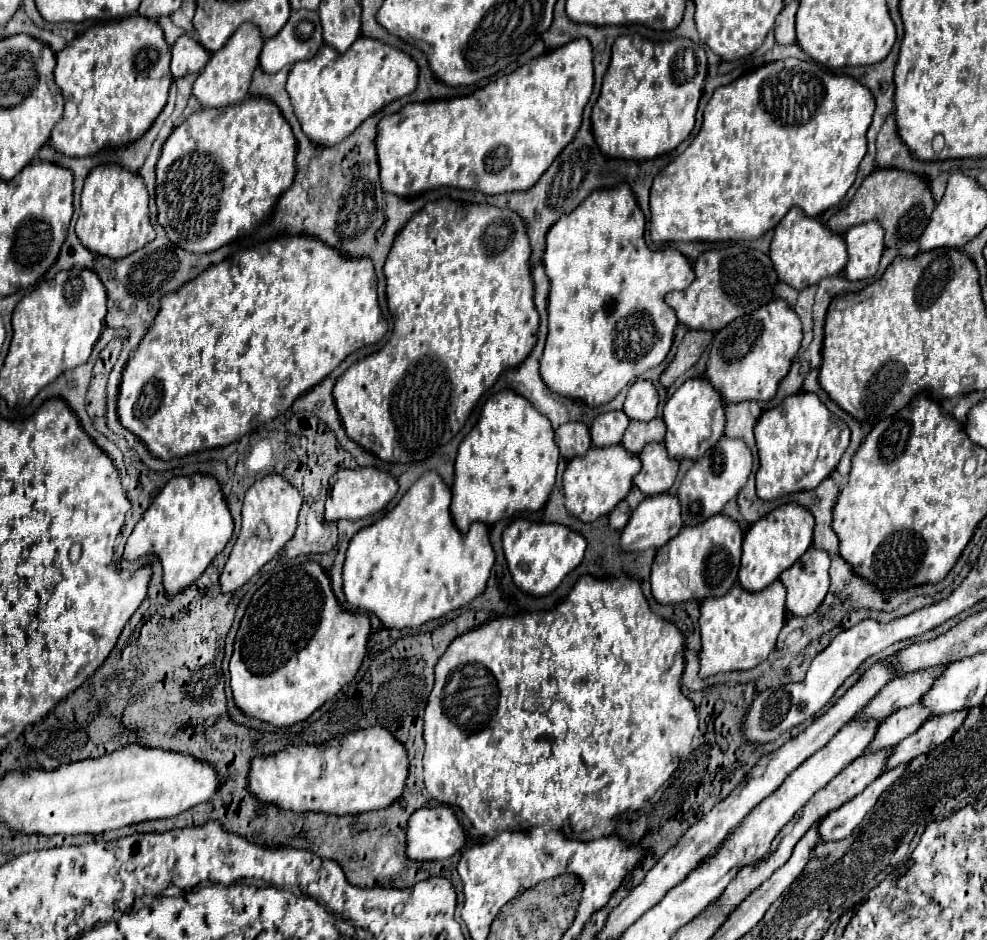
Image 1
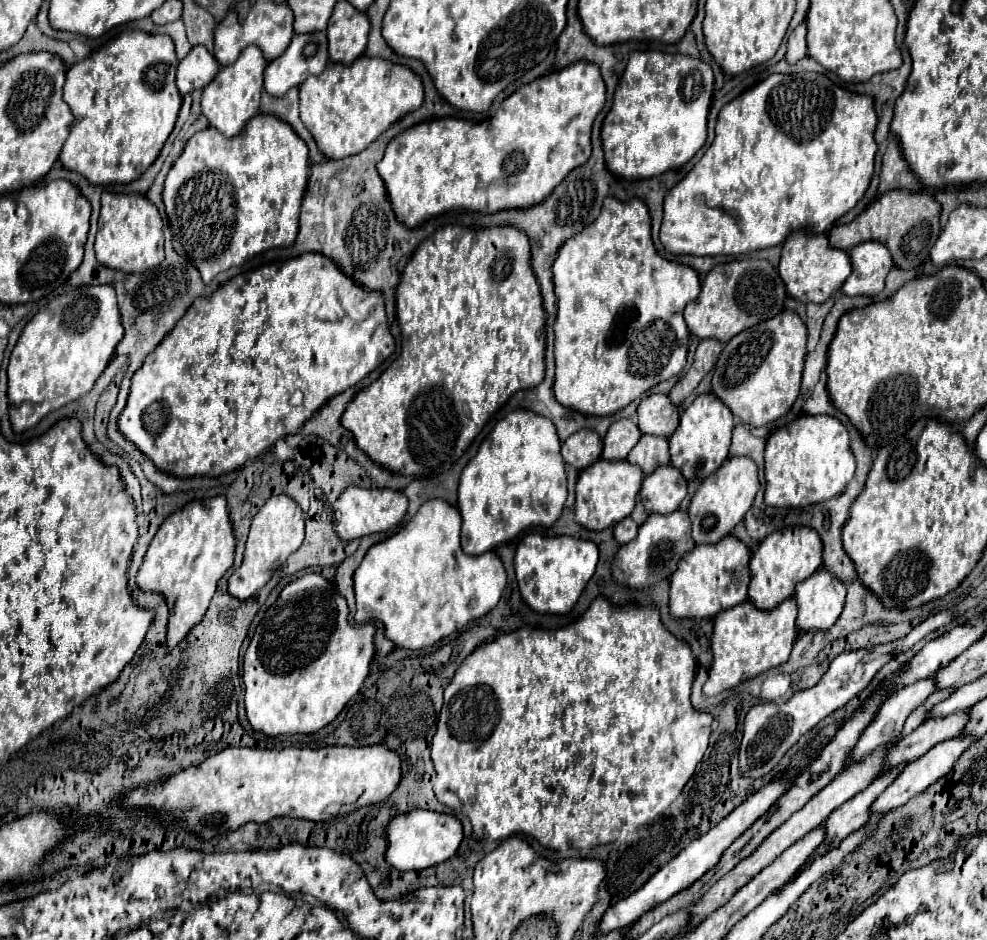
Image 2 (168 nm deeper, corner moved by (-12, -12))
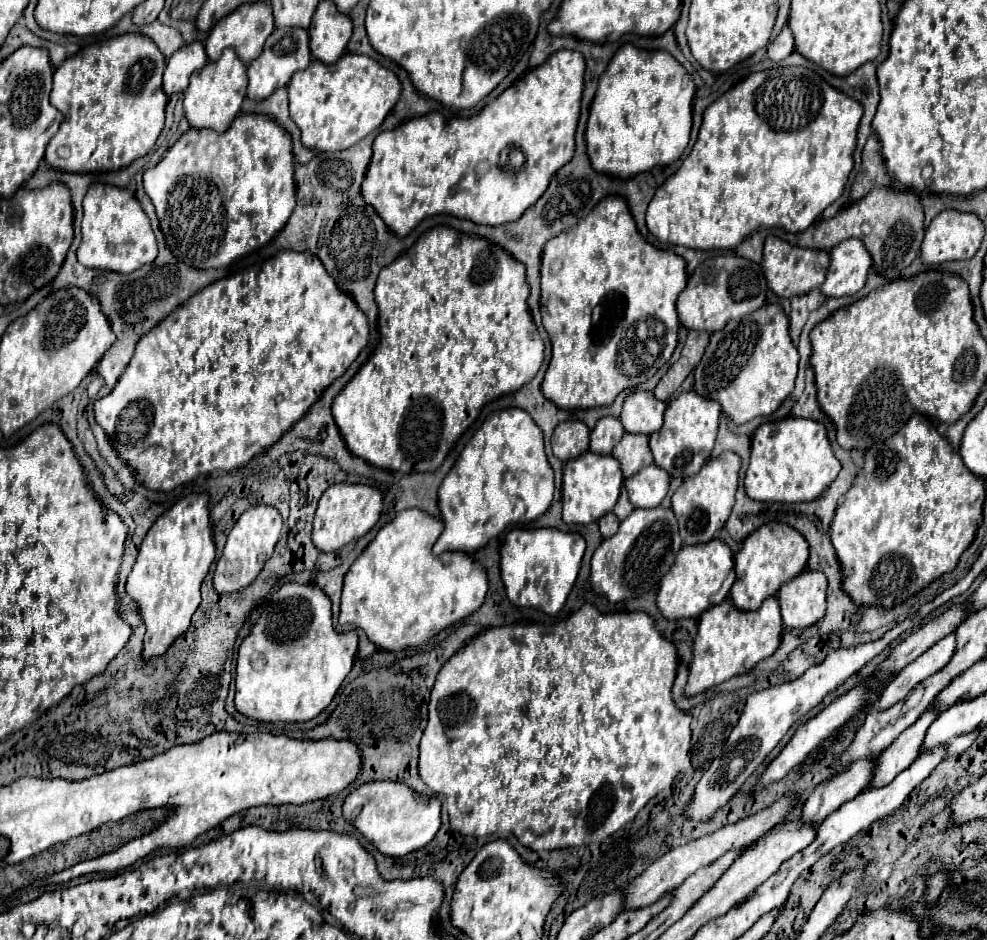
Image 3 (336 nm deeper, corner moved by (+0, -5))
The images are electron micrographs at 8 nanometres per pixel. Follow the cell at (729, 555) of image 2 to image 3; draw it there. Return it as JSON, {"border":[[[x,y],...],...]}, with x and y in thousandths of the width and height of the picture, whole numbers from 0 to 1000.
{"border":[[[719,574],[717,579],[691,581],[685,598],[671,615],[667,626],[665,645],[673,657],[707,657],[717,645],[732,640],[744,621],[744,596],[740,583],[732,574]]]}

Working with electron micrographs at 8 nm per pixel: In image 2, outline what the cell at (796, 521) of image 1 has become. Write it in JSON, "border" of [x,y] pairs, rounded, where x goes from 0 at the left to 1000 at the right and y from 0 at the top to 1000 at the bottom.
{"border":[[[806,559],[806,561],[796,561],[796,563],[790,563],[782,569],[778,569],[768,586],[762,590],[760,595],[760,624],[758,624],[758,637],[770,646],[770,648],[784,648],[788,641],[792,641],[794,637],[802,635],[804,631],[804,622],[819,616],[827,605],[831,605],[833,601],[833,576],[831,576],[831,569],[823,563],[823,561],[813,561],[813,559]]]}

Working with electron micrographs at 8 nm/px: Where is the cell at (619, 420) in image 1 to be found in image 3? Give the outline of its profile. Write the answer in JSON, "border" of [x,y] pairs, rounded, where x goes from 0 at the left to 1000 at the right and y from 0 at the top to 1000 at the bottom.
{"border":[[[608,445],[598,462],[598,479],[604,483],[620,483],[630,464],[632,453],[626,445]]]}

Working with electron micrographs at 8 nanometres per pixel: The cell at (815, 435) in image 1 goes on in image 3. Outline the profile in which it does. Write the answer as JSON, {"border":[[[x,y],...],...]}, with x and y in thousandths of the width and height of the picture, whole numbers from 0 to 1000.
{"border":[[[792,445],[776,449],[762,462],[762,485],[754,506],[756,528],[768,534],[821,534],[829,530],[849,506],[847,489],[837,455],[819,445]]]}

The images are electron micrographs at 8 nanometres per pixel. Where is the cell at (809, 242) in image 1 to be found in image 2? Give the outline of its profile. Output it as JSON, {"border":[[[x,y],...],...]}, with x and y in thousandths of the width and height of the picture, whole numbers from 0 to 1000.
{"border":[[[809,244],[802,250],[798,250],[798,254],[794,256],[788,290],[796,303],[796,310],[813,322],[835,322],[855,303],[861,288],[863,280],[859,269],[853,265],[845,265],[839,259],[839,252],[833,248]]]}

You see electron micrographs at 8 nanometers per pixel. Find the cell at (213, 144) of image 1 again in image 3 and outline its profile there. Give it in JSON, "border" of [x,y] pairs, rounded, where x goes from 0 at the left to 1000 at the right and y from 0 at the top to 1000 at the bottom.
{"border":[[[241,121],[229,140],[193,136],[156,179],[146,183],[146,200],[158,221],[168,260],[178,274],[201,287],[229,285],[237,277],[272,260],[290,240],[300,219],[294,143],[263,121]]]}

